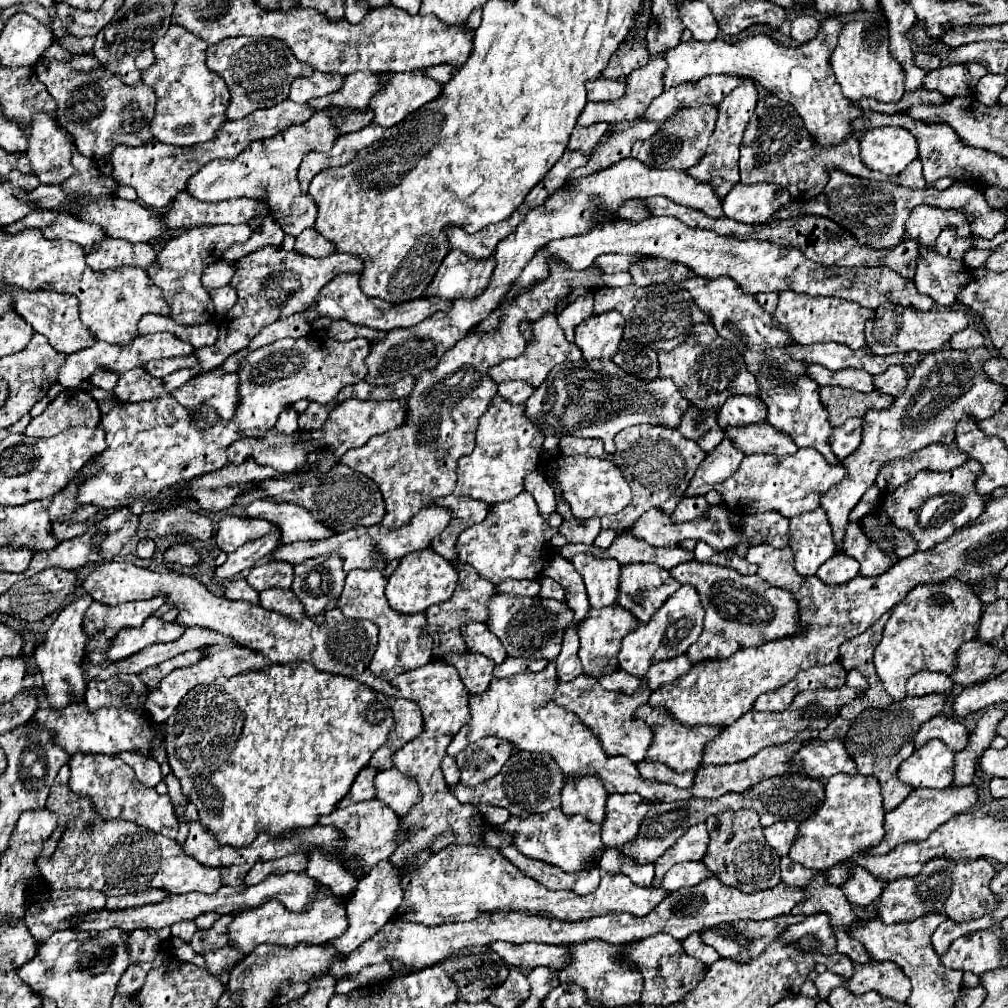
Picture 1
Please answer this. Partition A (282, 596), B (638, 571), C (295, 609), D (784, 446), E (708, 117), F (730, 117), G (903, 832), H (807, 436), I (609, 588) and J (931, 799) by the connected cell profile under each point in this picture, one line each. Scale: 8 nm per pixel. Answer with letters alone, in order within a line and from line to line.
A C
B
D
E
F
G J
H
I

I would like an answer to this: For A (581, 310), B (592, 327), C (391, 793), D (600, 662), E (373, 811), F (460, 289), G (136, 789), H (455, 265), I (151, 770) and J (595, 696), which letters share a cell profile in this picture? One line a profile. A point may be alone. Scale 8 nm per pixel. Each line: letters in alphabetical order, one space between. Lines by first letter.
A
B
C
D
E
F H
G
I
J

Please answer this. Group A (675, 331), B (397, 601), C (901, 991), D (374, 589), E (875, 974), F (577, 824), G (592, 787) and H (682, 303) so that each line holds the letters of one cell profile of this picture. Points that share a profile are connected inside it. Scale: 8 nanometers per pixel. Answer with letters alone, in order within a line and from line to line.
A H
B
C E
D
F
G

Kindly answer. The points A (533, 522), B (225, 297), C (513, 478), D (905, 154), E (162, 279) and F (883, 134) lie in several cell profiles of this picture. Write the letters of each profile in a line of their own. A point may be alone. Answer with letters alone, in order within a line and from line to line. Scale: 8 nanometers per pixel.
A
B
C
D F
E

